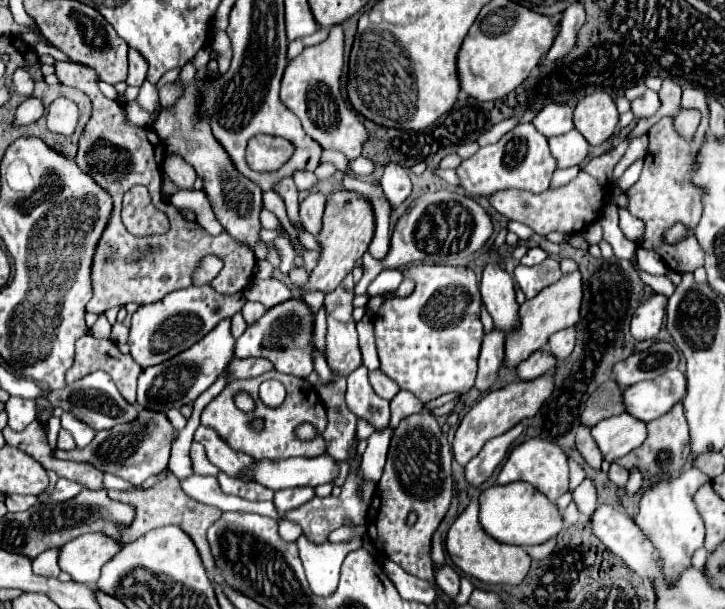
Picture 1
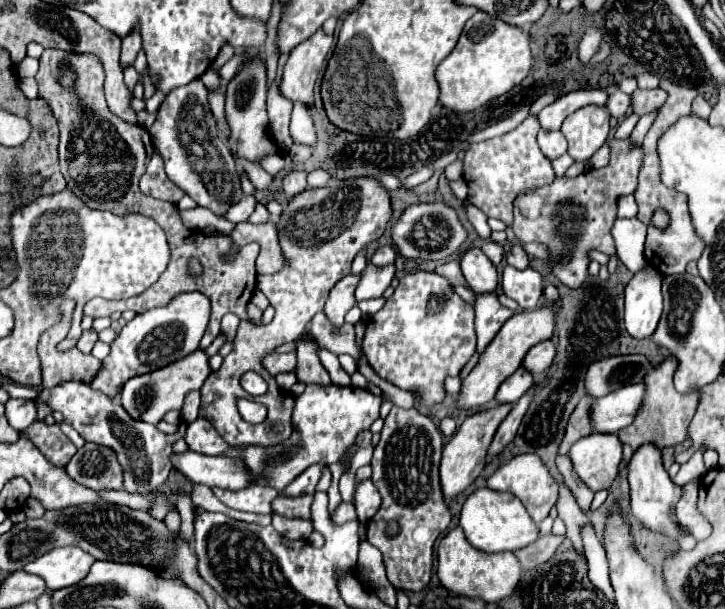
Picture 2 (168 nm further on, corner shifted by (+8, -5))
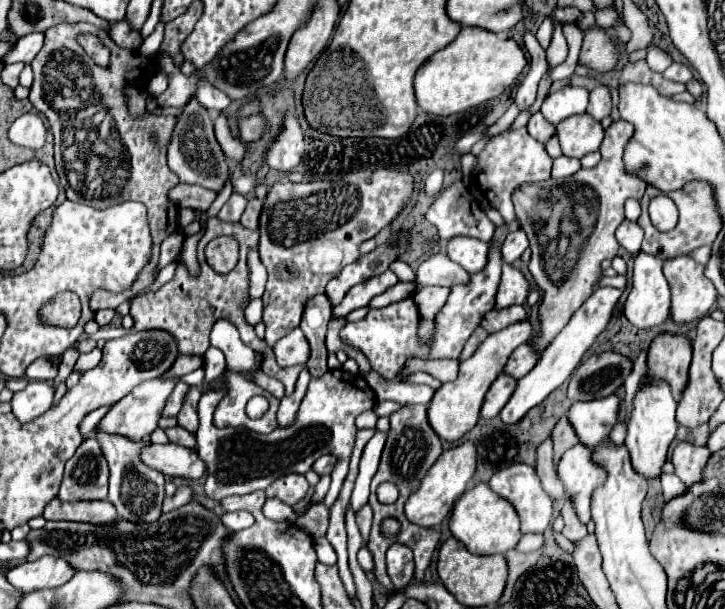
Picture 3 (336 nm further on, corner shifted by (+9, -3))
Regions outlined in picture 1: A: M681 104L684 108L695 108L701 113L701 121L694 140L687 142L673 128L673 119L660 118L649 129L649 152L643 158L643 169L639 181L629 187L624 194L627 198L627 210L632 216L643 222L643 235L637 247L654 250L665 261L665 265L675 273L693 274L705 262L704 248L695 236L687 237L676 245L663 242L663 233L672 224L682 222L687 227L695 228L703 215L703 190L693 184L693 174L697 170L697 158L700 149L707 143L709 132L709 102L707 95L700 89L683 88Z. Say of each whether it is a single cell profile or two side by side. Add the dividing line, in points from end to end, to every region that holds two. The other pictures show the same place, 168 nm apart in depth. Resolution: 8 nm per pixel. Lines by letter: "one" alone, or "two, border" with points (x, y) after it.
A: one

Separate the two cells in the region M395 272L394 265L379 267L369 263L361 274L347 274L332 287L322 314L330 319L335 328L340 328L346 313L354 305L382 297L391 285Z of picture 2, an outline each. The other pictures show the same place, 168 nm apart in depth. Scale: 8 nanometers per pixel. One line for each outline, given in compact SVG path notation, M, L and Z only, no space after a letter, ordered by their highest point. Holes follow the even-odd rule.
M372 263L367 264L355 288L355 302L382 297L384 291L391 285L395 272L394 265L379 267L373 266Z
M347 274L332 287L325 302L323 315L327 316L335 328L340 328L345 322L345 315L355 302L355 288L359 284L361 274Z

